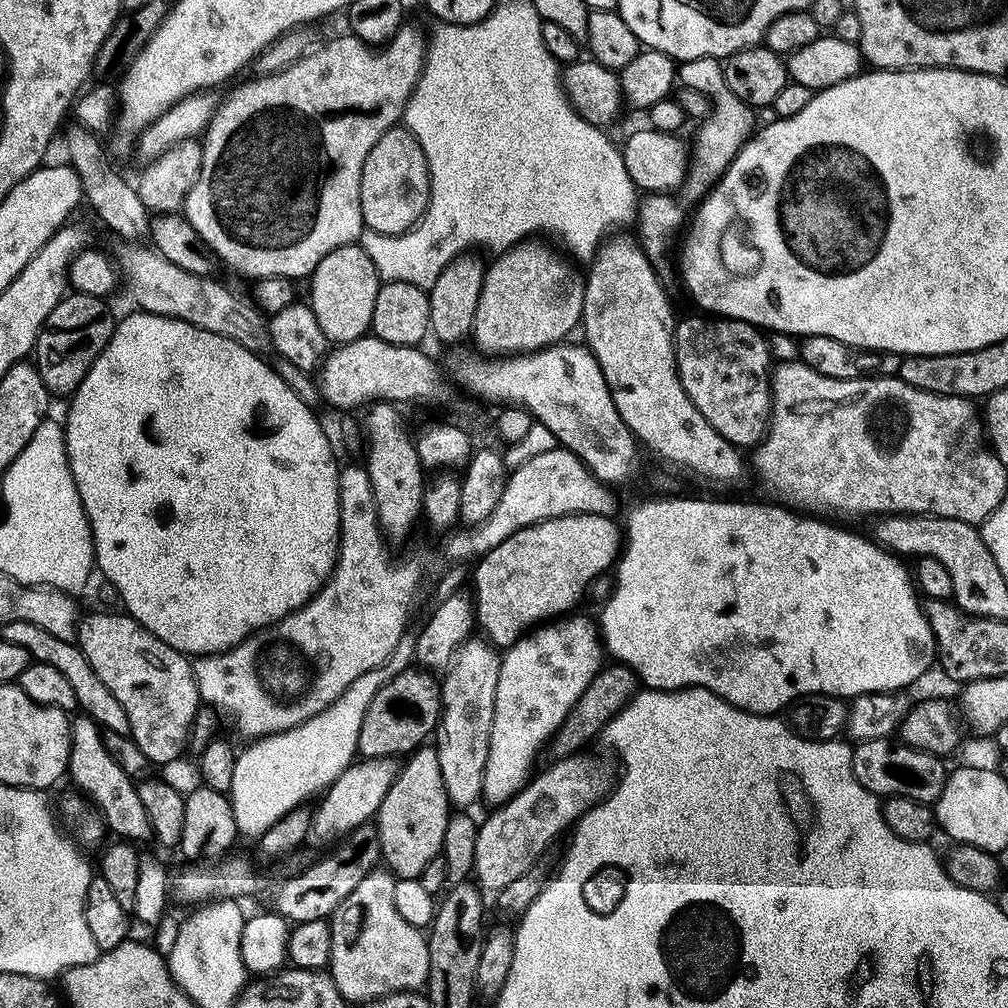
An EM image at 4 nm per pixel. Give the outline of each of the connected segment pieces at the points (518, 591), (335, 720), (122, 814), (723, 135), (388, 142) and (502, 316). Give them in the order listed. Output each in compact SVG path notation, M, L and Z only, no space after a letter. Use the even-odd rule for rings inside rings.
M559 516L558 518L550 518L543 520L537 524L526 526L522 530L518 530L514 534L510 534L510 538L506 538L498 546L494 546L484 556L479 557L476 568L476 577L473 578L472 584L476 587L476 600L474 599L474 616L480 624L485 628L487 639L493 645L511 646L525 635L529 630L535 629L541 622L551 621L553 618L563 617L565 614L571 613L572 608L580 600L580 595L588 588L588 583L591 580L596 580L604 571L611 569L615 565L621 551L622 551L622 528L619 523L615 524L615 519L607 516Z
M408 638L401 640L395 652L388 657L384 664L380 664L374 670L354 678L354 682L350 682L347 690L326 710L322 710L322 714L314 714L314 718L310 718L296 728L291 728L285 732L275 732L273 736L262 736L253 739L249 743L252 745L244 753L239 753L236 756L230 799L236 830L241 837L253 836L253 838L259 838L288 812L301 807L306 802L303 800L310 799L315 792L318 792L317 794L323 793L329 785L334 783L344 769L353 763L354 757L357 755L357 744L359 742L359 731L362 728L363 715L366 714L371 700L378 694L384 684L390 682L399 672L407 669L413 663L415 655L415 643Z
M80 714L72 720L72 749L67 775L70 780L72 776L73 782L85 792L81 793L98 809L107 831L109 828L120 835L117 837L132 838L128 836L134 835L136 828L149 827L145 801L136 793L137 785L120 769L118 762L110 758L101 729L90 716Z
M703 56L697 60L685 60L678 68L679 83L693 88L696 92L705 92L712 96L716 104L720 104L721 112L717 120L708 120L696 132L696 137L690 144L690 163L686 168L686 175L682 183L682 193L688 200L699 202L708 195L713 184L719 181L730 162L742 150L742 146L752 139L757 127L757 113L749 105L733 94L724 84L724 70L719 59ZM756 115L756 116L755 116ZM756 124L756 125L755 125ZM753 127L753 128L752 128Z
M403 127L389 128L378 138L362 166L360 201L364 227L387 236L408 231L424 215L429 191L428 159L420 144Z
M532 243L515 244L487 265L470 333L485 357L507 358L551 348L580 323L584 280L554 249Z

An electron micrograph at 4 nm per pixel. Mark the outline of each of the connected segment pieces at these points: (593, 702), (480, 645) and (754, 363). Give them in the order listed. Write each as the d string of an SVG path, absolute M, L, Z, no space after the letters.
M612 662L609 668L608 665L601 667L596 677L590 682L590 686L582 690L582 698L578 698L570 714L566 714L566 718L558 726L552 739L548 741L546 752L552 755L551 759L557 761L563 760L565 756L577 755L583 749L580 747L595 735L597 737L604 726L612 721L612 717L628 705L629 700L636 695L637 691L638 677L631 668L619 662Z
M469 638L456 649L456 655L447 665L439 685L443 708L434 747L448 803L456 810L471 809L471 804L476 799L479 801L484 791L484 767L494 726L494 698L498 690L501 659L501 653L487 639Z
M681 319L675 325L676 372L685 394L710 426L736 448L751 449L763 440L765 432L768 431L768 417L772 415L770 369L774 359L772 360L768 353L768 344L764 341L765 333L745 320L704 319L708 320Z

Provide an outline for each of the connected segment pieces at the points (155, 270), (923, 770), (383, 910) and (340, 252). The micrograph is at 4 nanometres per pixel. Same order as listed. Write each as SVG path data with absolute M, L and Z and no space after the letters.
M124 242L121 245L118 268L123 283L124 280L128 283L128 292L136 303L133 305L139 311L190 322L190 326L198 330L230 338L230 342L238 342L238 346L257 354L269 347L268 320L251 303L248 305L226 285L219 284L216 278L190 274L190 270L182 270L182 266L174 266L174 262L162 258L155 248L143 248L143 243Z
M891 739L874 741L862 741L857 743L852 750L852 773L854 778L866 791L872 792L877 798L890 796L901 796L902 798L914 798L914 802L935 805L936 799L940 797L944 789L946 779L945 761L934 753L923 752L920 749L910 748L901 742L891 744Z
M376 868L368 872L357 884L355 890L341 901L339 908L332 912L332 951L330 975L345 1001L356 1004L378 1000L394 992L420 990L428 983L428 941L421 929L410 926L394 906L395 877L385 869Z
M359 243L338 246L318 262L318 266L312 271L310 277L312 285L308 288L307 303L312 309L314 318L318 320L318 326L322 328L322 334L336 346L350 344L359 341L369 335L372 326L372 315L374 314L374 298L378 298L378 290L382 283L380 276L376 273L376 267Z

